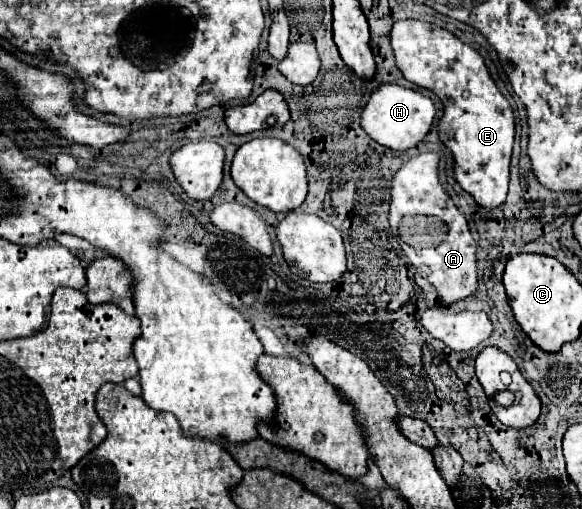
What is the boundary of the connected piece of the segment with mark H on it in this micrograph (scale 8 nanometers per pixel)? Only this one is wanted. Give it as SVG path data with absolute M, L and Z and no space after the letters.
M383 83L371 93L367 105L361 111L361 129L383 147L389 147L393 151L407 151L423 141L423 137L431 129L433 119L435 105L429 97L401 85Z

